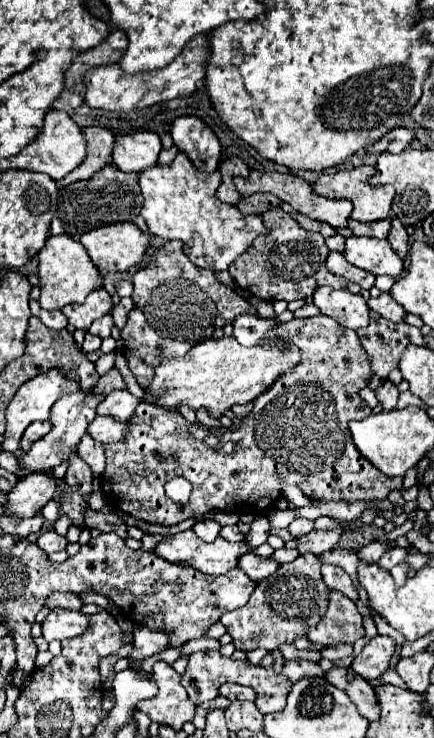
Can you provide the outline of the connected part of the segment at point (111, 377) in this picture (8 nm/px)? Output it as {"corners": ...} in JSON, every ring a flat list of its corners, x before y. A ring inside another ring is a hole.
{"corners":[[111,369,107,375,103,375,103,377,99,379,97,391,99,391,99,393,103,393,103,395,107,395,109,391,113,391,113,389,119,389,119,387,125,387,125,383,121,381,121,375,119,375,119,371,117,371,117,369]]}

